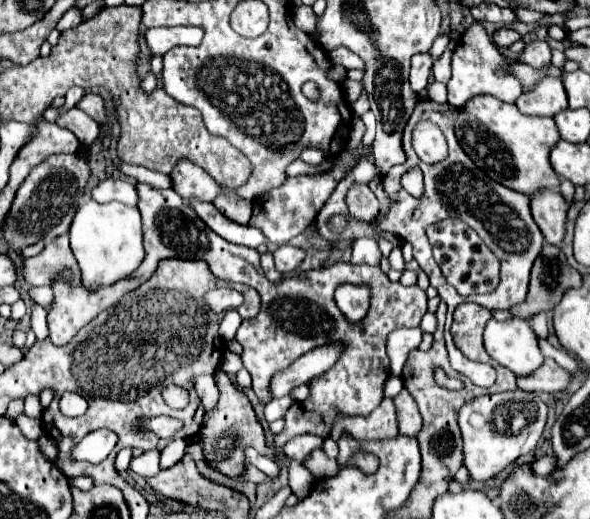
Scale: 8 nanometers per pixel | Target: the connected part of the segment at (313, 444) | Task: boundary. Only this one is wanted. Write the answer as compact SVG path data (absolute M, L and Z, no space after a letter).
M297 435L293 439L289 439L285 445L283 445L283 453L287 457L295 457L299 463L303 463L303 459L317 447L323 445L323 439L317 437L317 435Z

